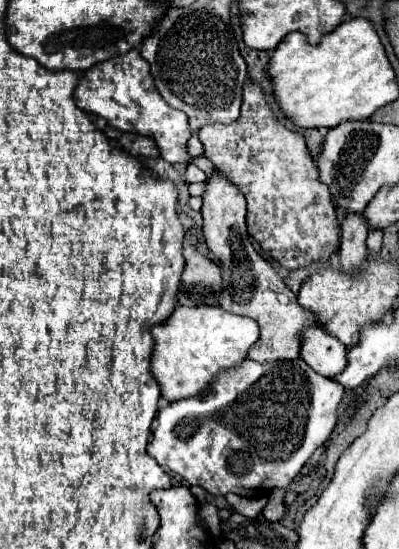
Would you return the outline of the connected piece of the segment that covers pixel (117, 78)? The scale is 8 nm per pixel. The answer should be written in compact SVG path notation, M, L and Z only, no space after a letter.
M133 48L123 56L109 58L107 62L95 64L89 70L85 70L79 86L75 88L75 100L81 110L105 118L113 128L153 136L159 146L161 158L165 158L167 162L171 164L191 162L187 154L187 140L189 136L193 136L193 130L189 128L187 114L171 108L163 100L163 96L155 88L151 68L147 60L141 58L139 50Z

